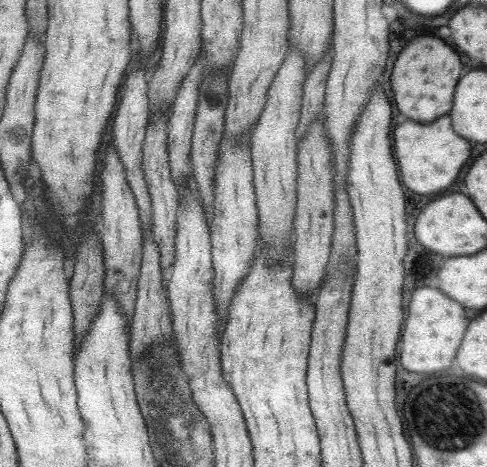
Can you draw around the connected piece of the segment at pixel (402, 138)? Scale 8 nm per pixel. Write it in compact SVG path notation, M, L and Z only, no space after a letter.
M441 116L431 124L417 124L405 120L390 133L392 139L392 153L396 160L400 182L405 184L415 194L437 194L453 184L457 174L461 172L463 164L469 158L469 142L459 138L451 130L449 116Z

